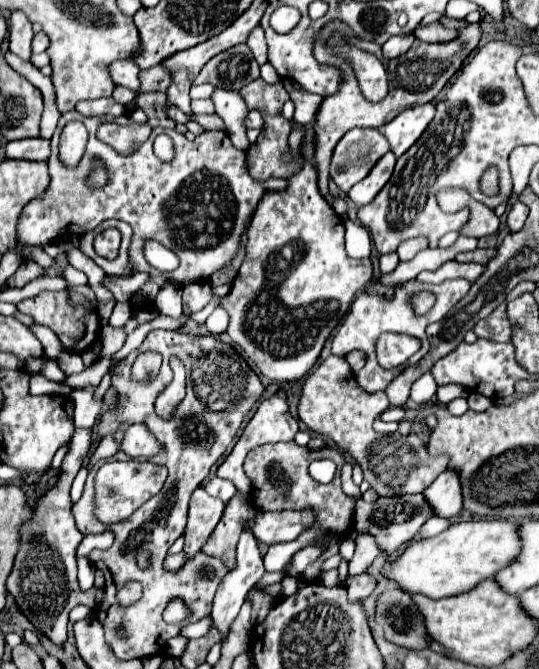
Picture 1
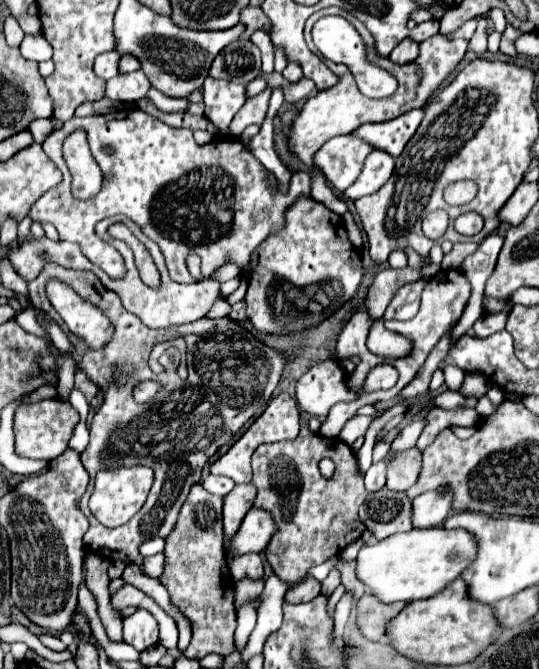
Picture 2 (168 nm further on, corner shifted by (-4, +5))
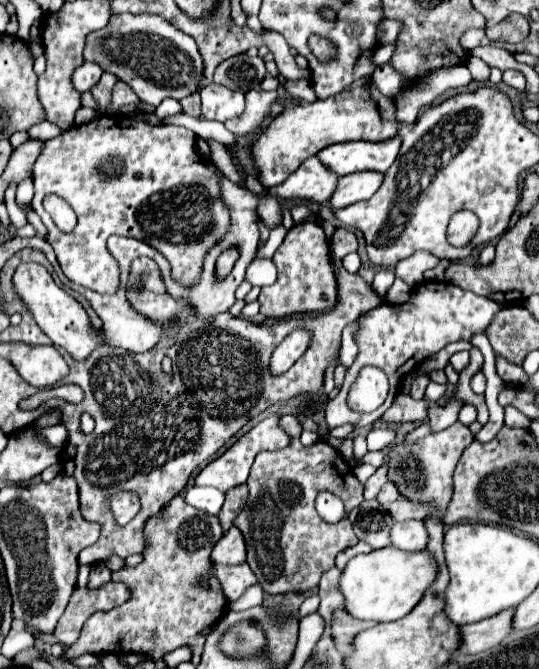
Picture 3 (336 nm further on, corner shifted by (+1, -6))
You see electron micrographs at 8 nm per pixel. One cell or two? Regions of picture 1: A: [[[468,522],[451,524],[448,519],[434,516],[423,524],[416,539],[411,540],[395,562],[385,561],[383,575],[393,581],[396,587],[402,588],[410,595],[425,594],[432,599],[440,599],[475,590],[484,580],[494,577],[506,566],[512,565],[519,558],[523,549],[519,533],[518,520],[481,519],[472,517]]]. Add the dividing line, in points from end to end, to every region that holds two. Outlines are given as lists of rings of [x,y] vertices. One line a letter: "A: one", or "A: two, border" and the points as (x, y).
A: two, border (451, 525), (436, 535), (427, 538), (417, 536)

